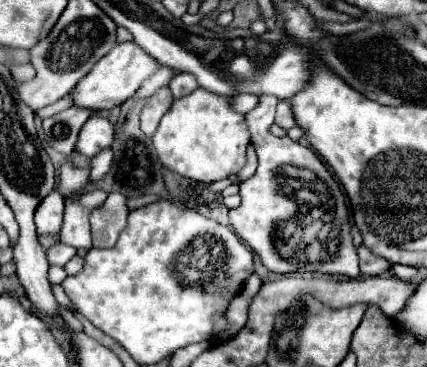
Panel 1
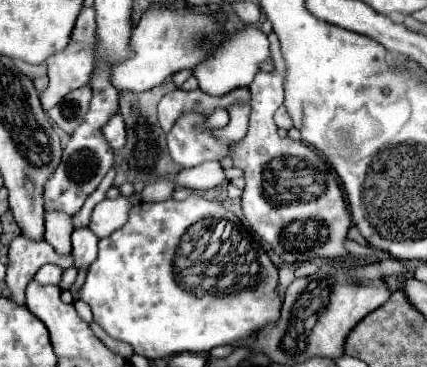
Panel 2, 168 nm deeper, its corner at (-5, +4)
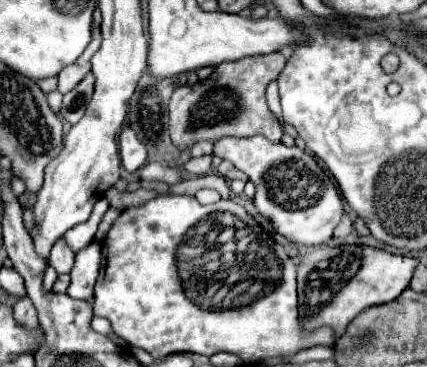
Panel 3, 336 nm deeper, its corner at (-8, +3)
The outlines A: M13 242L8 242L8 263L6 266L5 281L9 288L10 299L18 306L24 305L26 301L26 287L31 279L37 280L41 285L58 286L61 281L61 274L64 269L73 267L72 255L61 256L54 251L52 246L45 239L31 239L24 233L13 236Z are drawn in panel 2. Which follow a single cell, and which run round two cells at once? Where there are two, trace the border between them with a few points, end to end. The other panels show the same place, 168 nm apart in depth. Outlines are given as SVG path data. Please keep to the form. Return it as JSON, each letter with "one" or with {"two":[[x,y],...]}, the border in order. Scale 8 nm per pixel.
{"A":{"two":[[63,269],[55,263],[46,263],[33,276],[34,278]]}}

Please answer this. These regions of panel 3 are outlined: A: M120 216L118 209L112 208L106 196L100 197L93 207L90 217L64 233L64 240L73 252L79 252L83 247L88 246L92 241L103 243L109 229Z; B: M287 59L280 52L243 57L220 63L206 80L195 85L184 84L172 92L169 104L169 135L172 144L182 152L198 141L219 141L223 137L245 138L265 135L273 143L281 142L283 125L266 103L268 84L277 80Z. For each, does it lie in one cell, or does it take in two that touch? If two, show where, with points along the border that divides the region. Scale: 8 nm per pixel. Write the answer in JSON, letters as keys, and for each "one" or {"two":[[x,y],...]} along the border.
{"A":{"two":[[110,207],[103,213],[97,224],[97,229],[94,233],[95,239]]},"B":"one"}

